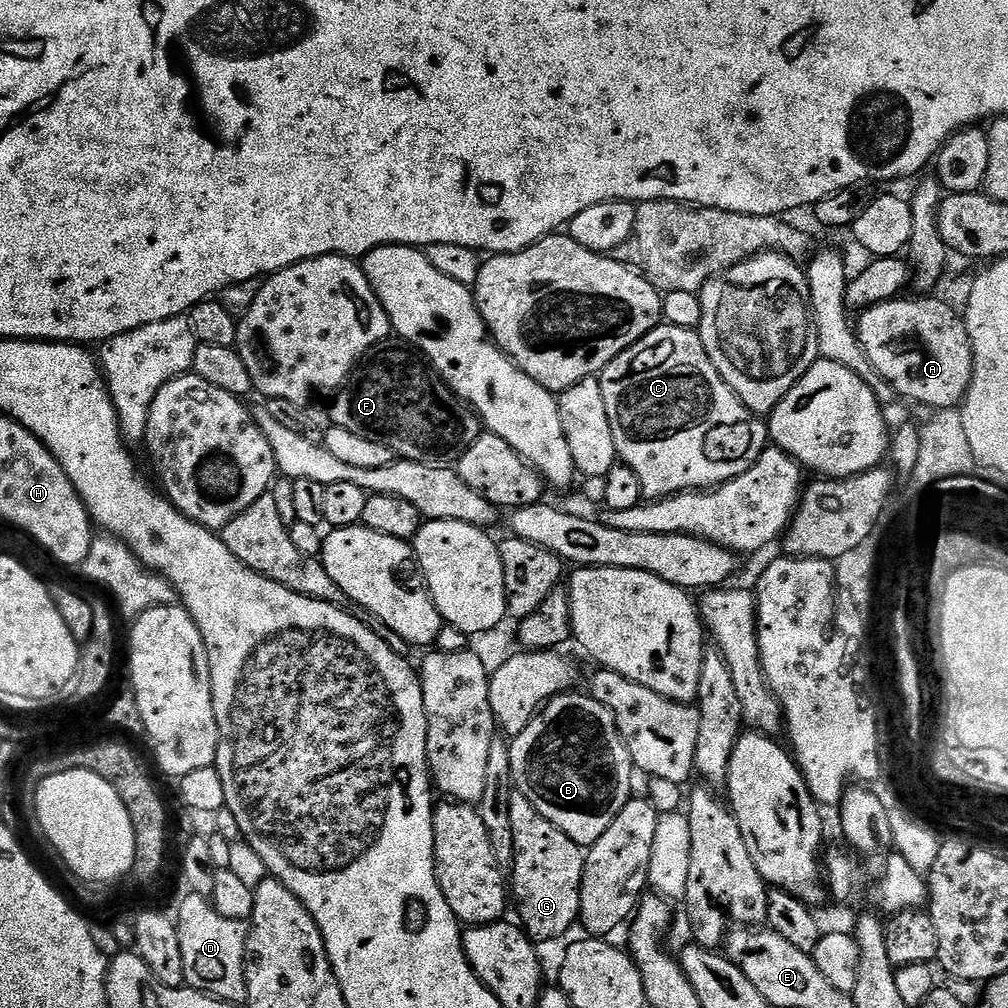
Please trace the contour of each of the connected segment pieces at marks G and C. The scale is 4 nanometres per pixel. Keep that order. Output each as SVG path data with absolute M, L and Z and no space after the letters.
M513 795L510 826L514 830L514 862L510 869L510 900L525 932L533 941L556 940L580 919L580 895L585 849L575 844L554 822L542 818L525 796Z
M661 323L637 344L618 354L614 362L604 367L598 379L606 402L606 415L610 417L610 430L614 430L617 457L638 474L645 501L665 500L680 492L719 488L746 474L769 447L767 423L751 412L718 374L702 346L699 331Z

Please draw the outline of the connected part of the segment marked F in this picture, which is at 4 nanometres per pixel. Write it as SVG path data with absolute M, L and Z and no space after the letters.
M399 338L383 340L361 356L359 364L334 397L336 401L327 405L328 417L333 428L350 430L350 434L382 442L401 460L452 466L482 435L480 417L439 376L430 374L427 359L417 349L408 341Z

